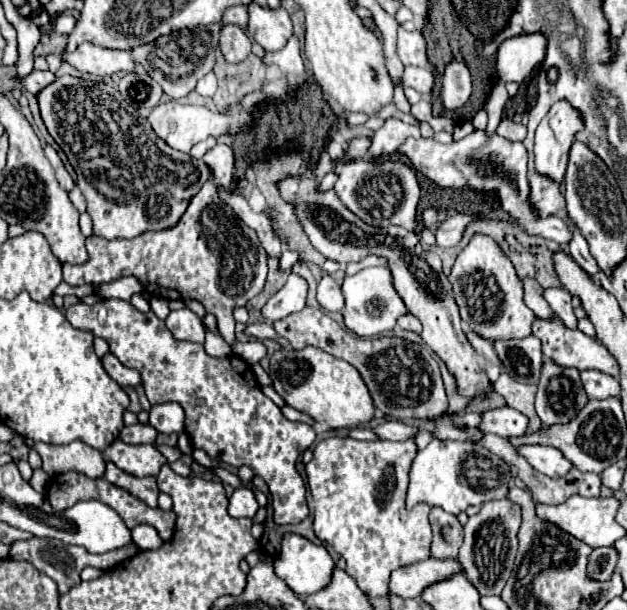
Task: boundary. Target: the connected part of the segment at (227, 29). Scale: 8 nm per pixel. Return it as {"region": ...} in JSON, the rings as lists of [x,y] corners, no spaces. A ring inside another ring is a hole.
{"region":[[[223,25],[221,27],[221,39],[219,49],[227,63],[241,63],[251,53],[251,41],[245,35],[245,31],[237,25]]]}

